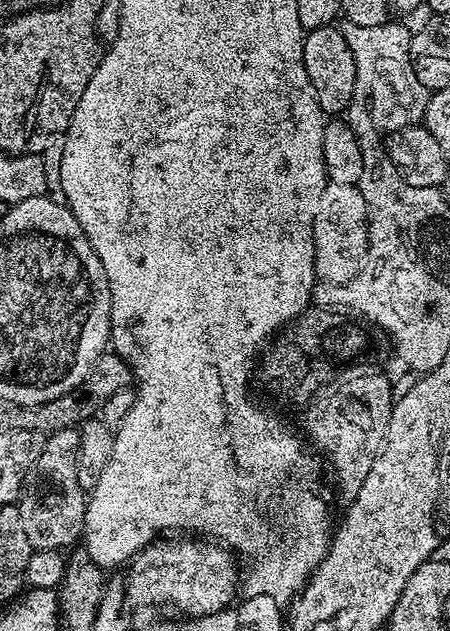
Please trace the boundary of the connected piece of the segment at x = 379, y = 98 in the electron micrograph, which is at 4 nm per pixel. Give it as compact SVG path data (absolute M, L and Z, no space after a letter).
M389 20L383 26L359 26L345 21L342 29L350 52L354 52L356 69L354 96L346 111L347 121L355 130L364 130L364 134L368 134L368 118L376 118L376 122L388 118L388 132L419 123L426 112L430 90L412 66L413 31L395 20Z

